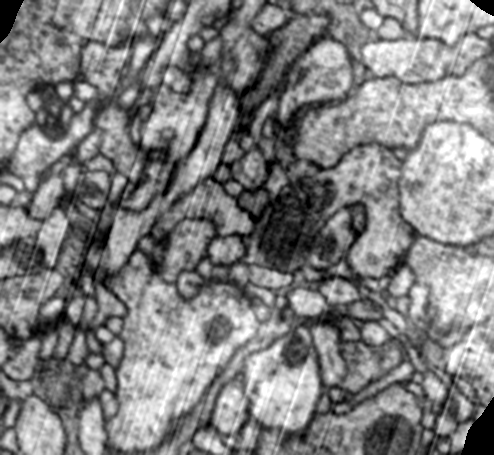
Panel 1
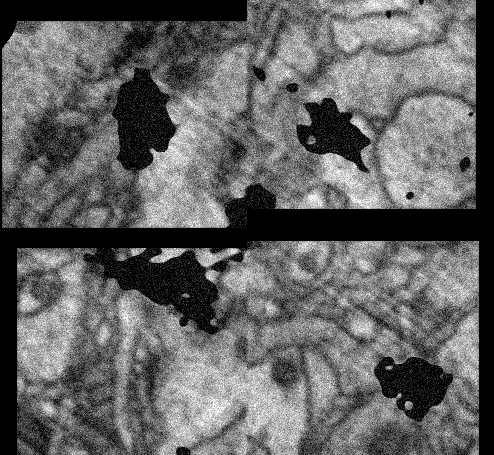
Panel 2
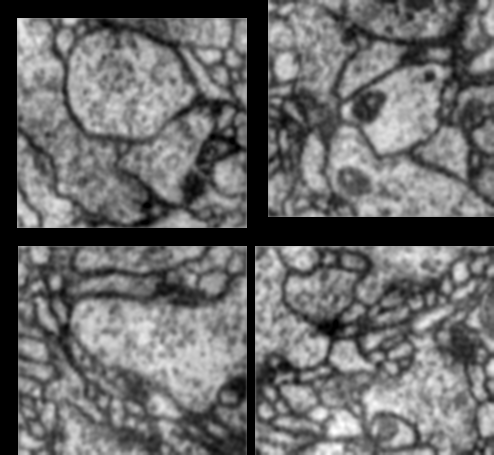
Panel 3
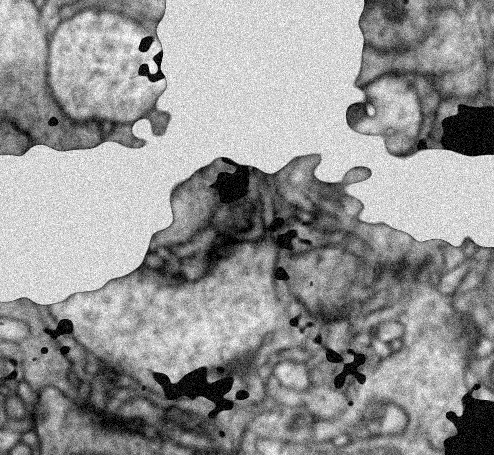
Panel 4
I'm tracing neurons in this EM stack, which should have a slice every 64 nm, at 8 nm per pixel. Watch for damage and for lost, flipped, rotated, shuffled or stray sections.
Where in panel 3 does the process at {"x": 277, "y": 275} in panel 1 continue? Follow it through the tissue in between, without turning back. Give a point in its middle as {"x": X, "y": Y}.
{"x": 194, "y": 347}

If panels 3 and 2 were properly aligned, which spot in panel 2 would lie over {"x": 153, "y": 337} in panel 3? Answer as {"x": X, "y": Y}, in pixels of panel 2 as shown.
{"x": 215, "y": 108}

